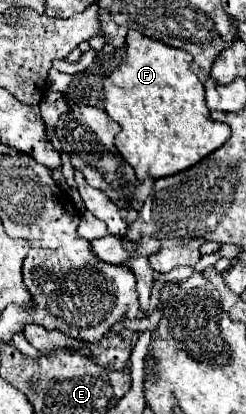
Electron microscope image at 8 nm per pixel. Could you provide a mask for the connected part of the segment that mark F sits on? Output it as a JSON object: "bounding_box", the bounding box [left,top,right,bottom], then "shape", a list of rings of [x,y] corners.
{"bounding_box":[104,30,230,182],"shape":[[[130,30],[126,36],[126,56],[112,70],[110,76],[104,78],[104,112],[116,120],[122,130],[116,138],[116,150],[124,156],[128,164],[134,166],[138,180],[142,182],[146,176],[164,178],[172,176],[180,170],[186,170],[200,162],[206,154],[220,148],[230,138],[230,126],[224,122],[212,122],[206,106],[204,84],[192,70],[192,58],[184,50],[166,46],[156,42],[136,30]]]}

